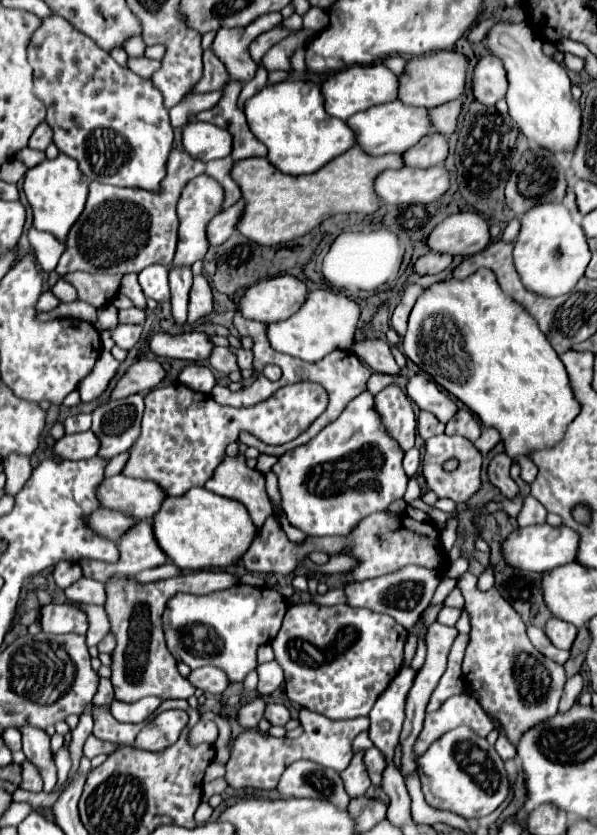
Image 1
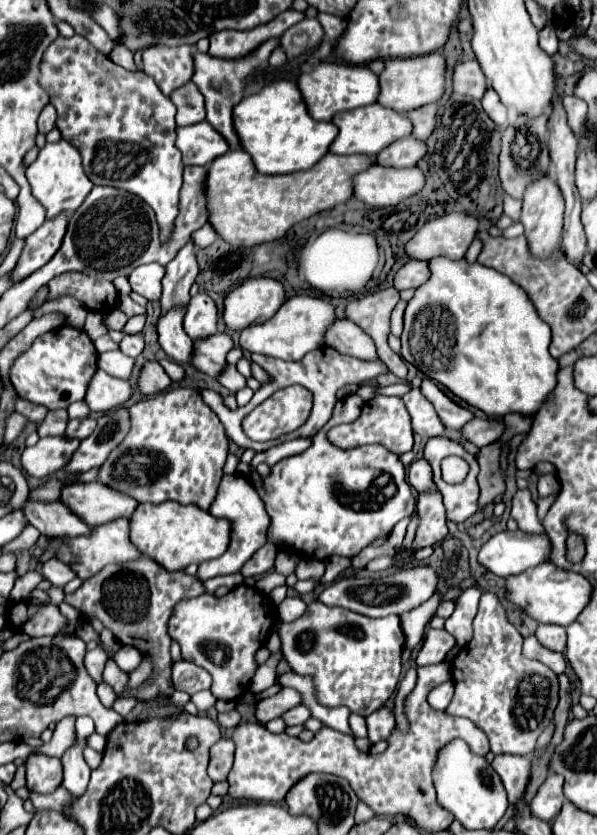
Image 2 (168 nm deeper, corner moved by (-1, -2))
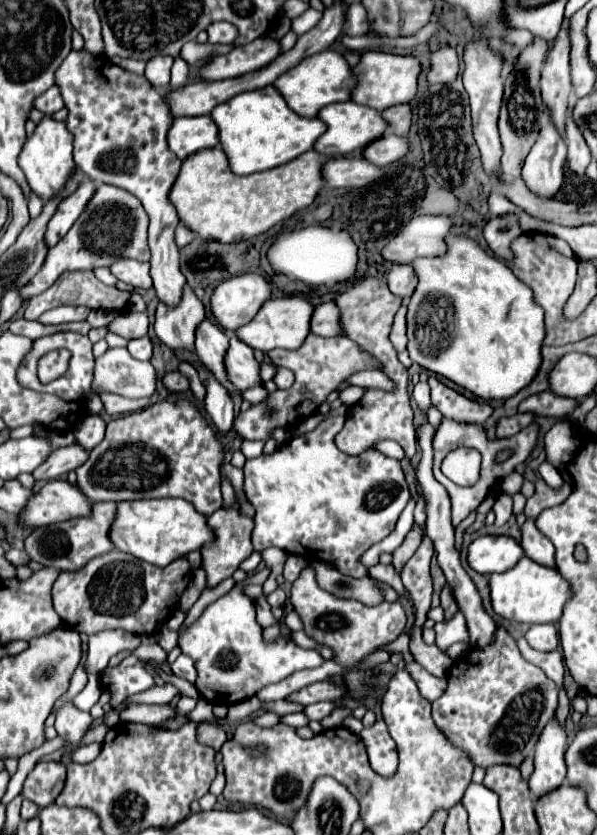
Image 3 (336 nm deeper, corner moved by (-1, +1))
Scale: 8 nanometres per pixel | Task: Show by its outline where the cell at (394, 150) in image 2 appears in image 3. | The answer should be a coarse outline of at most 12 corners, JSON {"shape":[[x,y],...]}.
{"shape":[[393,133],[365,147],[363,157],[387,167],[409,153],[409,141]]}

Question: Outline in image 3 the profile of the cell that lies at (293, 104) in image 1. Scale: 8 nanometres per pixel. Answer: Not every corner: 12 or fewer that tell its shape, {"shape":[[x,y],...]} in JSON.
{"shape":[[273,85],[211,117],[231,171],[251,175],[311,151],[321,119],[291,111]]}

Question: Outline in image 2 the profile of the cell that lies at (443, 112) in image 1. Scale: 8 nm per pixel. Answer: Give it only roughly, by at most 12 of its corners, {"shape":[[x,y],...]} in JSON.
{"shape":[[425,104],[405,114],[413,122],[411,136],[427,140],[435,130],[437,106]]}

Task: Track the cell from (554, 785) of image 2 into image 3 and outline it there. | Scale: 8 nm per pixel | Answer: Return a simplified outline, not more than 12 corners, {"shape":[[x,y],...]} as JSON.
{"shape":[[551,719],[535,749],[533,799],[565,781],[565,729]]}

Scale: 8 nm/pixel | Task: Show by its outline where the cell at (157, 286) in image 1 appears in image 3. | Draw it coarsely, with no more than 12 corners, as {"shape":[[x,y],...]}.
{"shape":[[119,259],[111,265],[119,281],[151,289],[149,263]]}

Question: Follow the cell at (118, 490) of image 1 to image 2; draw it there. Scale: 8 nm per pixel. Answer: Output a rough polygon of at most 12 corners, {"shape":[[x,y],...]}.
{"shape":[[99,482],[67,484],[59,500],[91,528],[129,518],[137,500]]}

